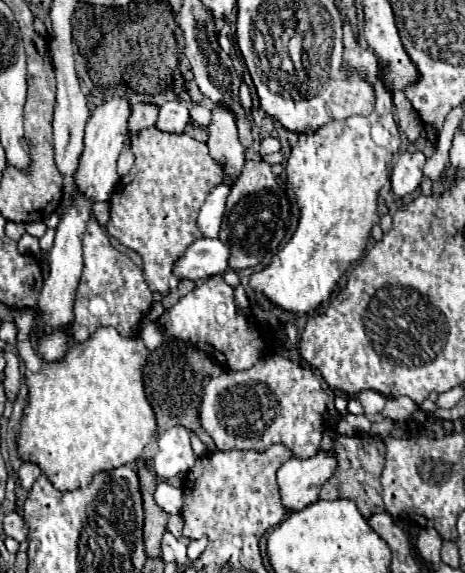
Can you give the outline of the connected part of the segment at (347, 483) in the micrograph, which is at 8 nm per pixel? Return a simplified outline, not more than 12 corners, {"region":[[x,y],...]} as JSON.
{"region":[[337,434],[337,470],[321,500],[355,500],[369,518],[383,512],[381,438]]}

